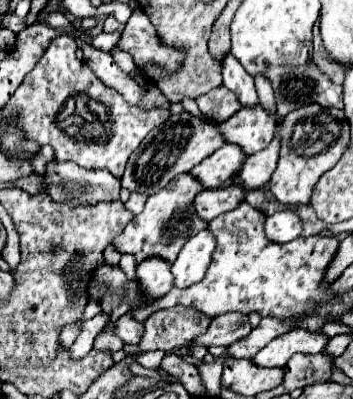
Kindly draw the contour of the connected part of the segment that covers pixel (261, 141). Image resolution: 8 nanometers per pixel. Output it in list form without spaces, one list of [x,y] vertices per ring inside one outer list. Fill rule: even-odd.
[[[261,104],[241,106],[241,110],[227,122],[221,122],[221,132],[227,142],[239,144],[245,154],[255,154],[271,142],[277,130],[277,120],[279,116],[265,110]]]

